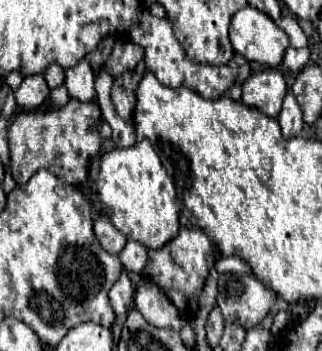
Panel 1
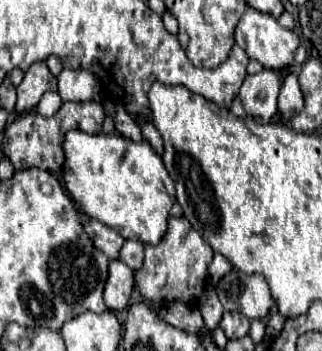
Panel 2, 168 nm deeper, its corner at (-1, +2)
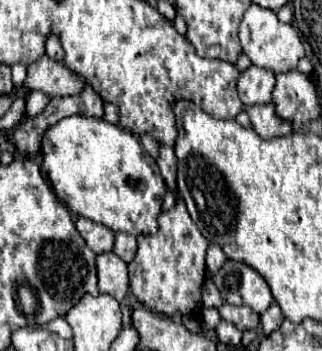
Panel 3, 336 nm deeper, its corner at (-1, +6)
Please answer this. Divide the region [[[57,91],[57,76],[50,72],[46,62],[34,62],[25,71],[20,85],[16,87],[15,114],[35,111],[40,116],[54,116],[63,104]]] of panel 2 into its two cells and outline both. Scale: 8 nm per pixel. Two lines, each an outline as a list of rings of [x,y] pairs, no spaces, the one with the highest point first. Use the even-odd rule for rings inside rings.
[[[45,61],[34,62],[24,73],[24,78],[16,87],[17,102],[15,114],[31,113],[40,102],[44,92],[58,91],[57,76],[50,72]]]
[[[47,91],[40,97],[40,102],[36,105],[35,112],[44,117],[54,116],[60,109],[61,104],[63,104],[63,101],[58,92]]]

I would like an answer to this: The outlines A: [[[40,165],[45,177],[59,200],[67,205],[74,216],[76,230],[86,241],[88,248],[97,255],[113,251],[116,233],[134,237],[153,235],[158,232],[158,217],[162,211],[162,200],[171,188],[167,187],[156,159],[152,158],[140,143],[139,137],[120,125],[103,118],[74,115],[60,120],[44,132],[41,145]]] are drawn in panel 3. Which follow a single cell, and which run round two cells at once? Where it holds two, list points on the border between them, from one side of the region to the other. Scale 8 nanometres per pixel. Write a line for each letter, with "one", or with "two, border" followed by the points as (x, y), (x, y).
A: two, border (74, 218), (77, 216), (87, 217), (97, 223), (103, 223), (115, 233)

